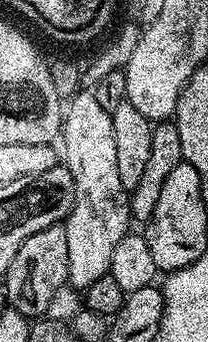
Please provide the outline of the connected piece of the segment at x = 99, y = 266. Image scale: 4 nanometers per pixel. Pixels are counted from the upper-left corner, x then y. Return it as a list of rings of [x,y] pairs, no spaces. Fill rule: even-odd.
[[[78,91],[67,101],[62,125],[62,141],[64,140],[62,164],[63,167],[70,170],[70,178],[74,182],[72,208],[63,221],[66,230],[66,250],[68,251],[68,284],[79,290],[88,289],[98,281],[98,278],[108,274],[110,258],[118,247],[118,242],[122,242],[122,238],[129,235],[128,224],[130,225],[132,220],[130,194],[122,186],[122,178],[118,178],[111,111],[99,105],[95,91],[86,91],[88,92]]]

